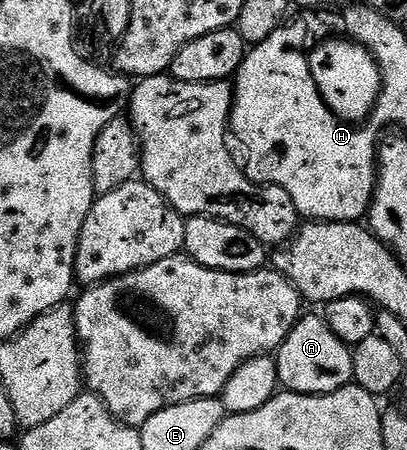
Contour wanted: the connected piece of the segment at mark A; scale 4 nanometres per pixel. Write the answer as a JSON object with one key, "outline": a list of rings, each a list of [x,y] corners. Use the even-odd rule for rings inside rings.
{"outline":[[[319,315],[300,316],[299,322],[279,346],[274,362],[279,372],[280,386],[289,393],[336,393],[353,381],[352,346],[337,339]]]}

